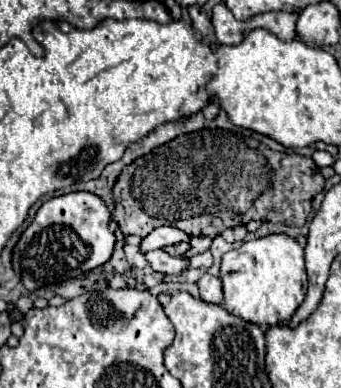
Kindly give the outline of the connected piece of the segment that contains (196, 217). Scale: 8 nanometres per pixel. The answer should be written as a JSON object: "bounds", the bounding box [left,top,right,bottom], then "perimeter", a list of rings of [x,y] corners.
{"bounds":[112,129,324,237],"perimeter":[[[202,129],[180,135],[170,143],[154,149],[152,153],[136,159],[118,177],[114,193],[112,219],[120,225],[124,235],[146,237],[150,231],[162,225],[172,225],[188,235],[216,237],[228,227],[246,225],[256,219],[260,223],[286,223],[302,227],[312,211],[312,199],[324,189],[324,177],[310,157],[298,153],[272,151],[258,139],[250,137],[250,145],[240,139],[238,133],[226,129]]]}

